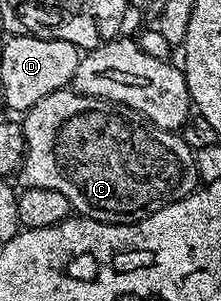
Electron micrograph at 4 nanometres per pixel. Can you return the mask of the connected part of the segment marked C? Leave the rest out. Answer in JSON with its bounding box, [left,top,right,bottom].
[18,89,200,223]

